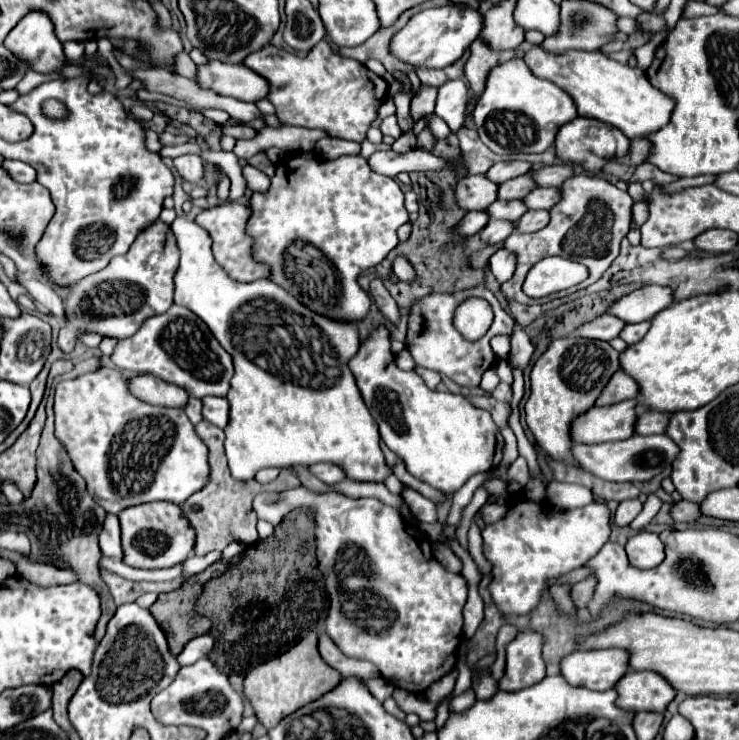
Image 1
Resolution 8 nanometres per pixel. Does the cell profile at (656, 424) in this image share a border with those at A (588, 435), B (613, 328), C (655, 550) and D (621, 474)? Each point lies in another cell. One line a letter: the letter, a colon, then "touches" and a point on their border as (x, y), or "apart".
A: touches (635, 421)
B: apart
C: apart
D: touches (648, 435)

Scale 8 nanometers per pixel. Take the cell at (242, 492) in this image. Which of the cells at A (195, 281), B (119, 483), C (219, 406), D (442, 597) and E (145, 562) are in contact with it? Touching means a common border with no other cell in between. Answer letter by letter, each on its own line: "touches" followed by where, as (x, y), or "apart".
A: touches (227, 462)
B: touches (207, 459)
C: touches (213, 424)
D: touches (268, 491)
E: touches (194, 538)

